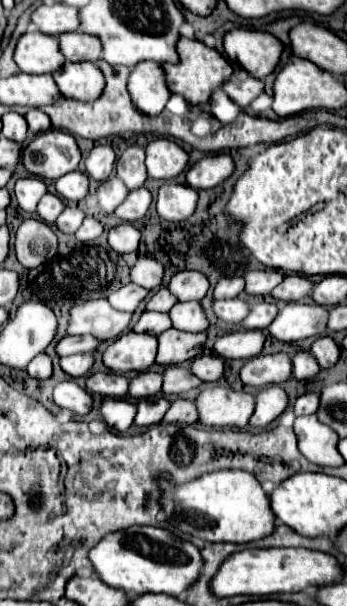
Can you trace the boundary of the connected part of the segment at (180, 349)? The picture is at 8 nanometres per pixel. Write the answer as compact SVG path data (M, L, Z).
M169 329L159 337L159 365L179 365L183 361L191 361L203 353L203 345L207 341L205 333L185 333L177 329Z

